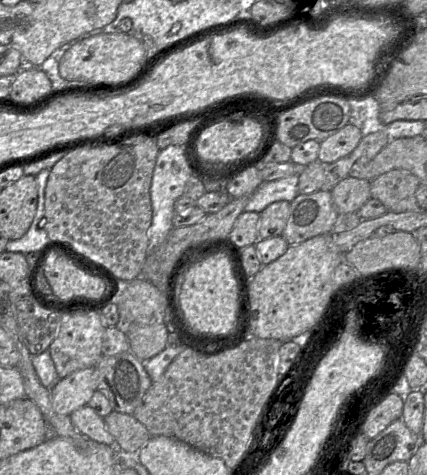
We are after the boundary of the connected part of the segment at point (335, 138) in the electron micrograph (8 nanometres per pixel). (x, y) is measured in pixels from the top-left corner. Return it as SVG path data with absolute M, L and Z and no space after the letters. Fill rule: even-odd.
M348 123L335 134L320 142L317 160L330 164L340 158L349 156L357 147L362 137L361 129Z

